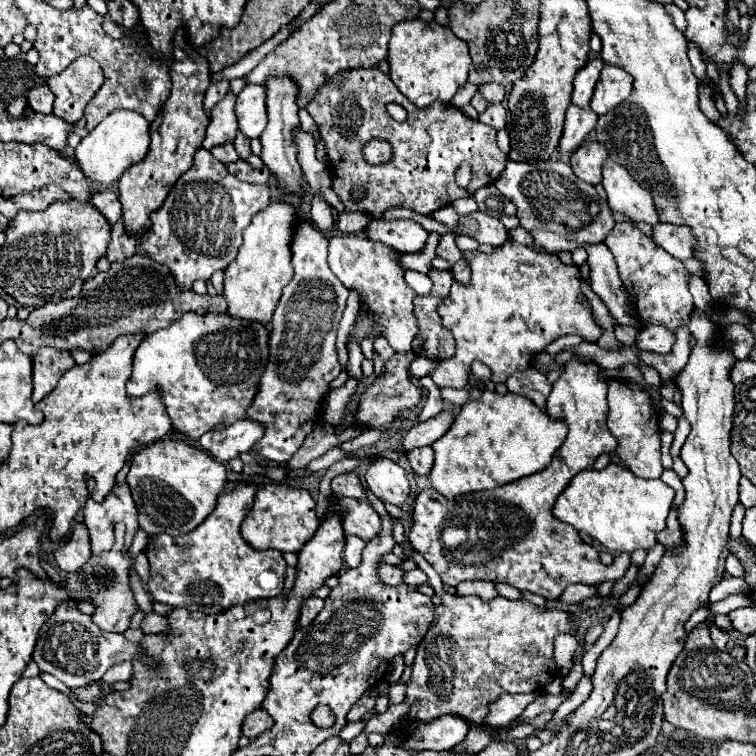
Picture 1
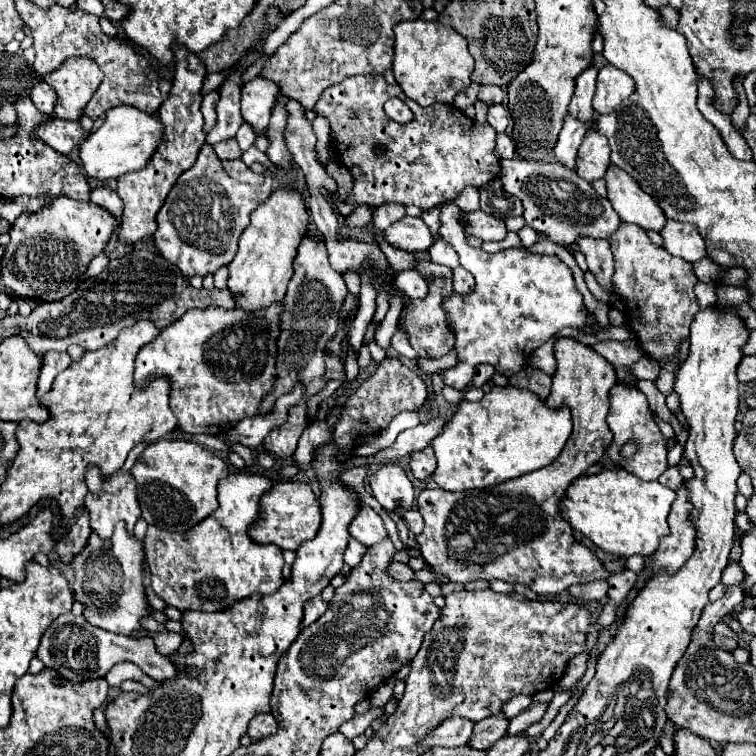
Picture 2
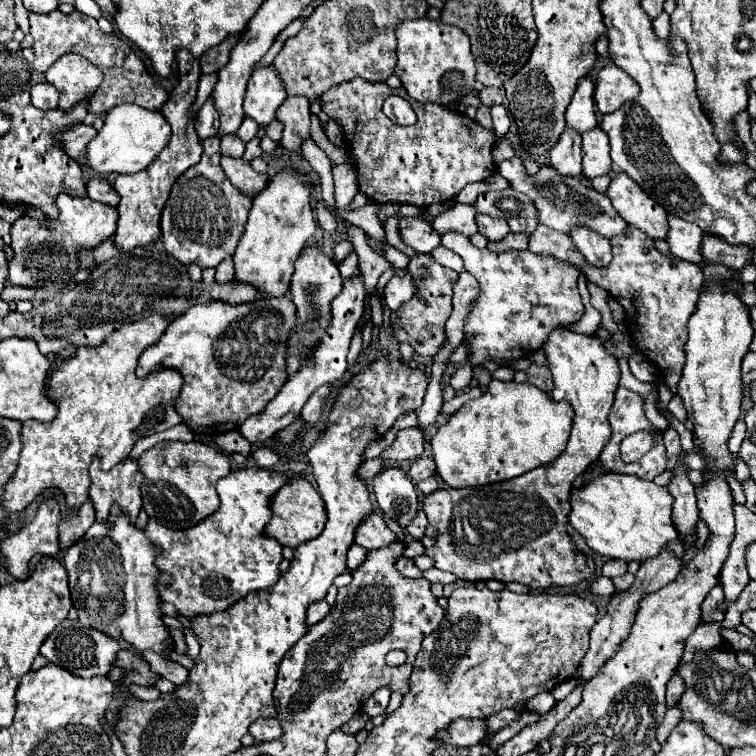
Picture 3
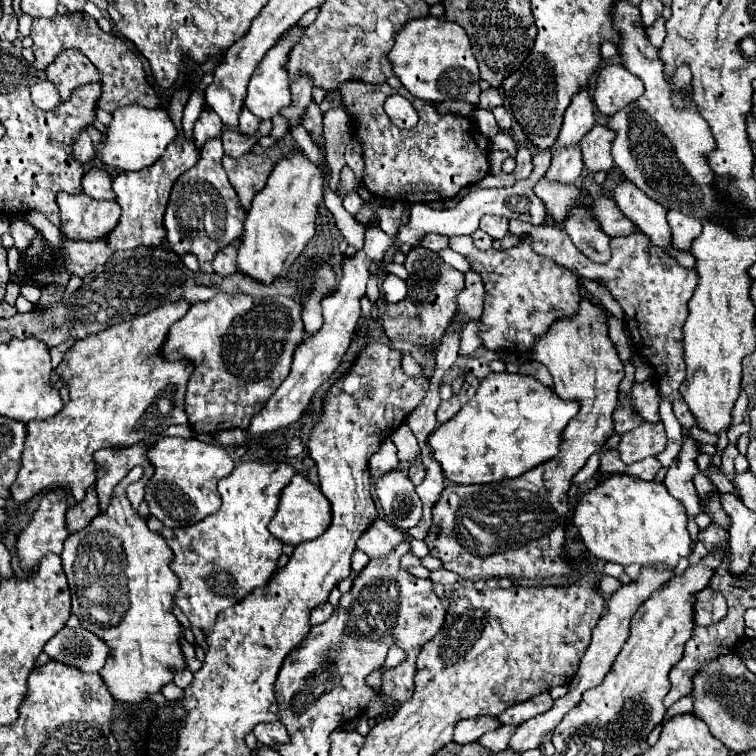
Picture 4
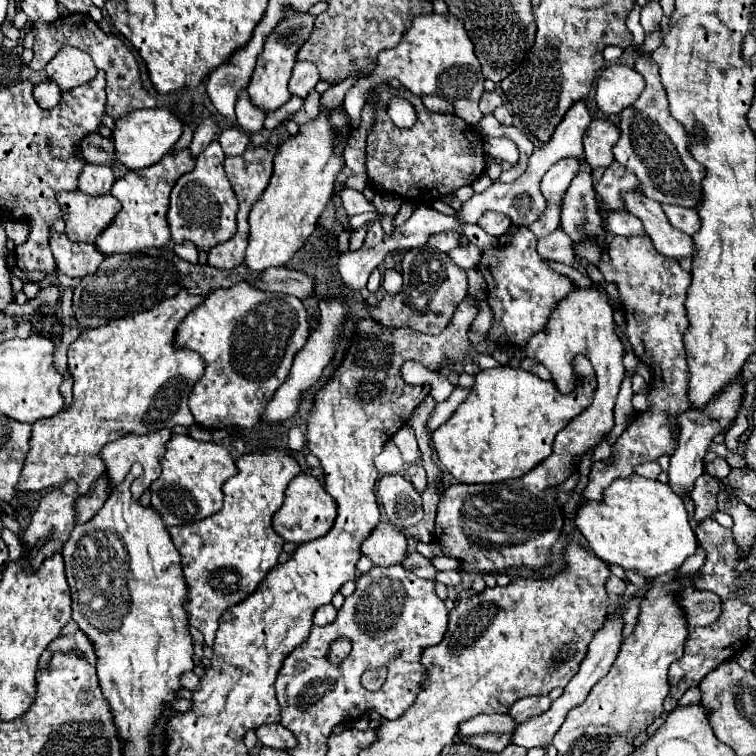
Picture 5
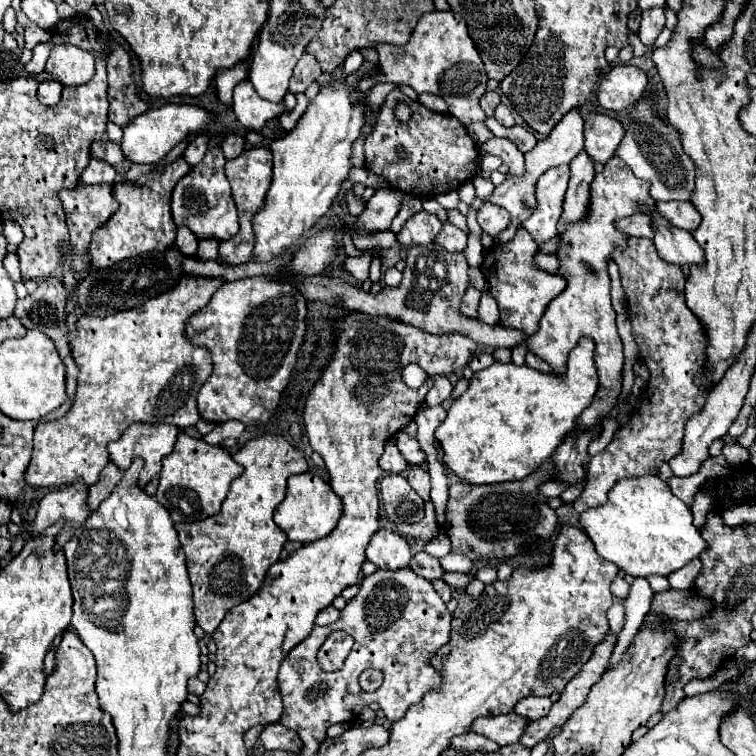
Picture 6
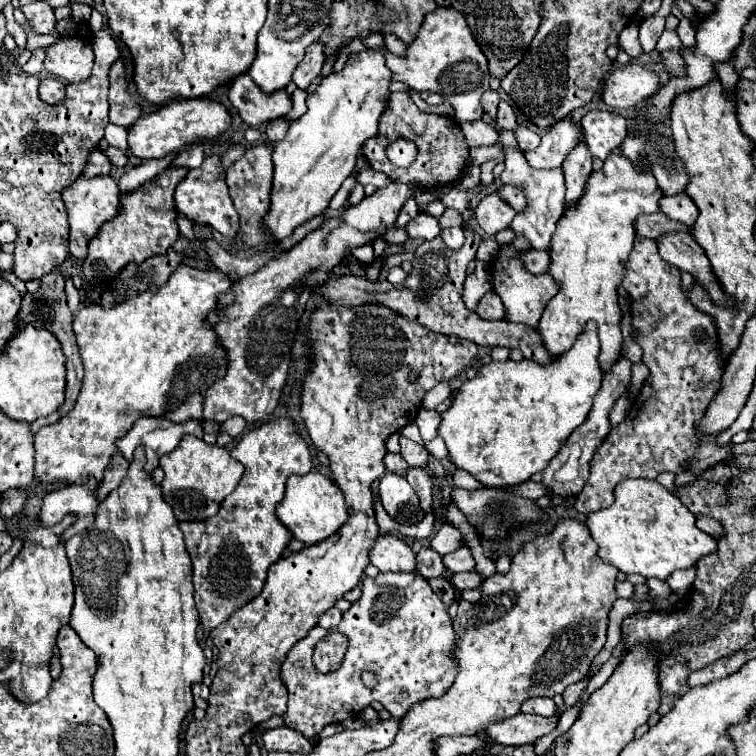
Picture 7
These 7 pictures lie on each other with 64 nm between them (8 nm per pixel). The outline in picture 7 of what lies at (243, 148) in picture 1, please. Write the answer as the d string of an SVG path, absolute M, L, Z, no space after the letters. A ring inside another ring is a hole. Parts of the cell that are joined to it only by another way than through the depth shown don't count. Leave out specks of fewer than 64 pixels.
M240 74L232 82L228 98L240 114L242 122L252 128L258 128L260 124L284 116L292 108L292 100L284 90L264 96L264 92L260 92L260 88L252 82L248 74Z

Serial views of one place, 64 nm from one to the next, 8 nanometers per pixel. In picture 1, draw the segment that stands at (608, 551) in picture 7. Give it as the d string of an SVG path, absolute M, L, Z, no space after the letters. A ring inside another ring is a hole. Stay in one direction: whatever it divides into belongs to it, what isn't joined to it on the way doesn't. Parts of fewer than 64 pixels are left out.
M608 464L604 470L594 470L588 468L580 472L566 490L558 496L552 514L556 514L556 520L576 528L578 532L584 532L598 540L602 546L606 546L610 552L634 552L638 548L650 550L656 544L656 534L666 528L666 518L670 512L674 500L674 490L666 486L662 480L644 480L636 478L634 472L620 464Z

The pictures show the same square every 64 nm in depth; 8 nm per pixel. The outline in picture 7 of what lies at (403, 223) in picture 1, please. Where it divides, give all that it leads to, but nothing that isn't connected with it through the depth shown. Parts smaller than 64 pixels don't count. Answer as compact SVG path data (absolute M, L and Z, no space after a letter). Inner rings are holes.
M444 228L444 230L440 232L440 238L442 238L442 242L444 242L448 248L458 250L458 248L462 248L462 244L464 244L464 230L462 230L462 228Z

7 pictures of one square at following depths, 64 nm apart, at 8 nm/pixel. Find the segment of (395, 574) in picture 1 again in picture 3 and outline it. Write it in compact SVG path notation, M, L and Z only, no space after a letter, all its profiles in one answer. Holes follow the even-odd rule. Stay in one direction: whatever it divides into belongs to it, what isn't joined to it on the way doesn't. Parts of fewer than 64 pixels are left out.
M408 558L396 560L396 570L398 570L402 576L408 576L408 578L420 578L420 576L422 576L422 572L420 572L420 570L414 566L414 562L408 560Z

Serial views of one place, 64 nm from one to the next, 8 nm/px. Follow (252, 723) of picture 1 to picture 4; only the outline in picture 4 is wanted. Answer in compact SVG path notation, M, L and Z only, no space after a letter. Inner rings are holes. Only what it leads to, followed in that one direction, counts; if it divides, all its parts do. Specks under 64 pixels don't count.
M266 722L266 724L256 724L252 734L258 738L260 744L272 746L272 744L282 744L288 742L288 732L282 722Z

